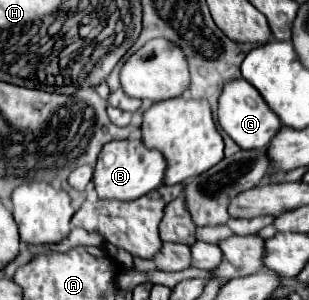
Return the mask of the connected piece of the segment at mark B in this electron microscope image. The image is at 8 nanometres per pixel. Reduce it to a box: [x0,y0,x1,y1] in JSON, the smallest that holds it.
[94,139,166,201]

